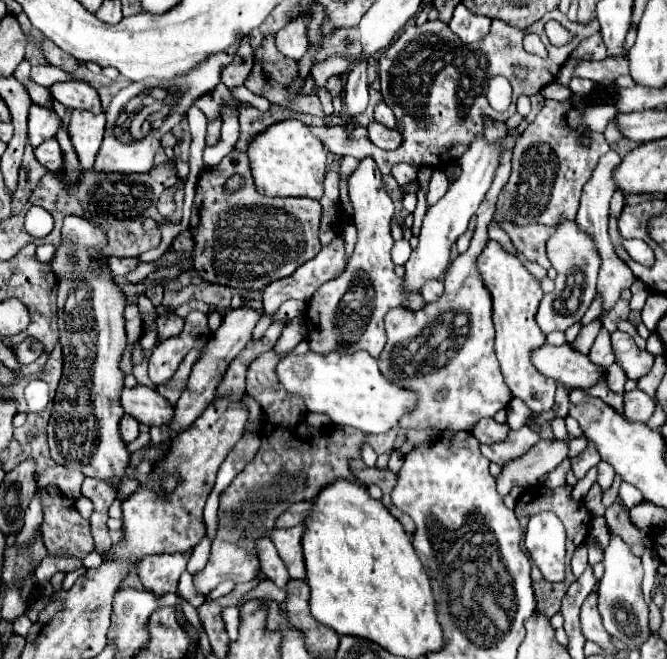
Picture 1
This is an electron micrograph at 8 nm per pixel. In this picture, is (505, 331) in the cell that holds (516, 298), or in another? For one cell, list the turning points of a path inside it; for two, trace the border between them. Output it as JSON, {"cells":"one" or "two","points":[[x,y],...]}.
{"cells":"one","points":[[512,316]]}

